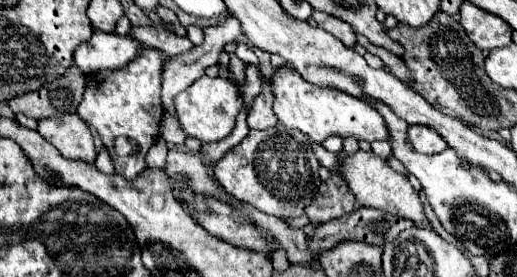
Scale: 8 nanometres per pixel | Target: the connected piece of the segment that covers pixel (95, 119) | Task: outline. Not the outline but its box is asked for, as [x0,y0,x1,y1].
[77,50,163,180]

